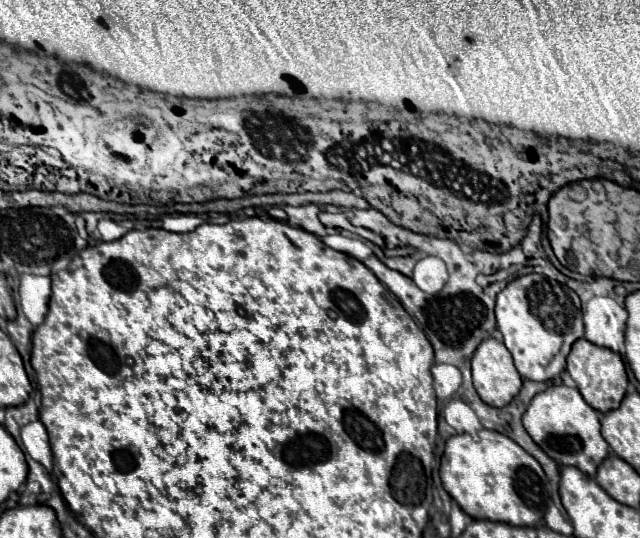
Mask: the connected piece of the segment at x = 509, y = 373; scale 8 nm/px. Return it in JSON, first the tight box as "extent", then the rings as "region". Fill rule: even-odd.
{"extent":[472,340,522,408],"region":[[[484,340],[472,356],[472,378],[478,396],[494,408],[508,406],[522,388],[522,378],[502,342]]]}

